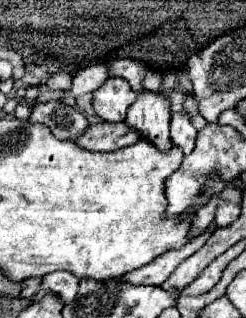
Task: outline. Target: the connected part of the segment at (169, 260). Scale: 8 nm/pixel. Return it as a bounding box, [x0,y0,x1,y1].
[123,228,211,286]

